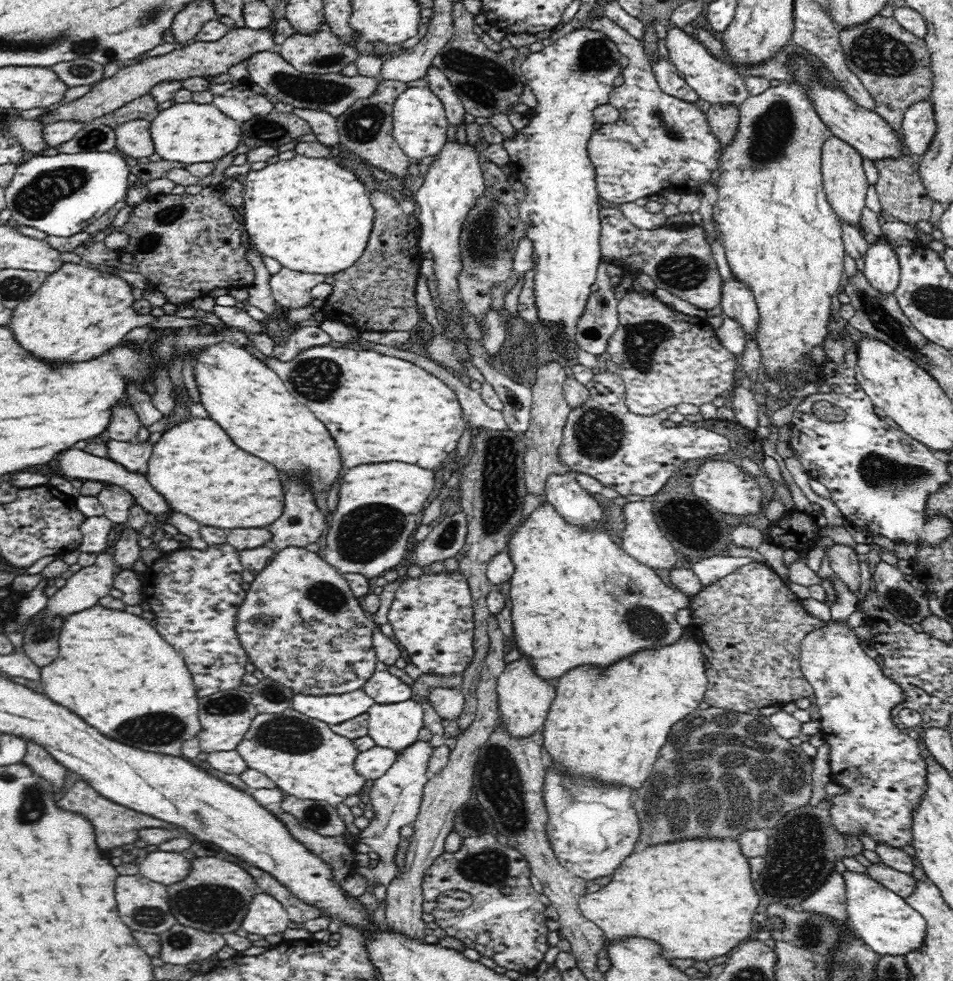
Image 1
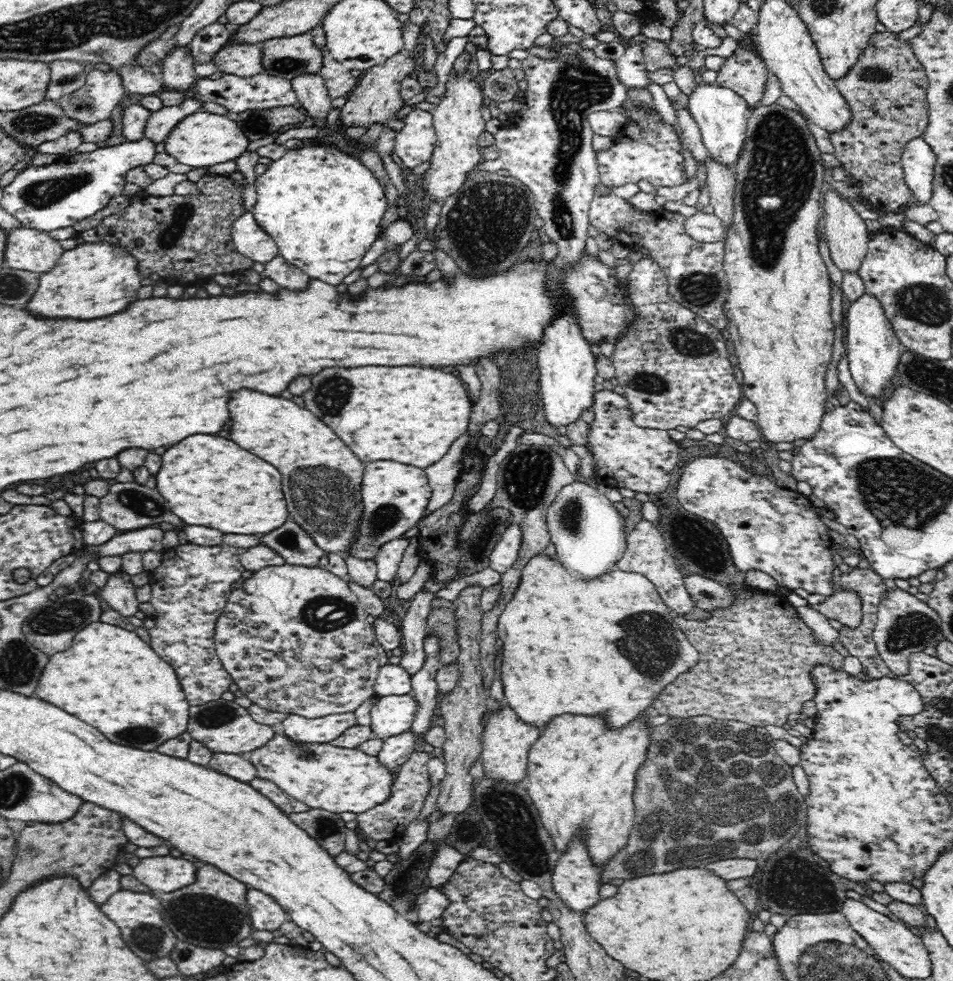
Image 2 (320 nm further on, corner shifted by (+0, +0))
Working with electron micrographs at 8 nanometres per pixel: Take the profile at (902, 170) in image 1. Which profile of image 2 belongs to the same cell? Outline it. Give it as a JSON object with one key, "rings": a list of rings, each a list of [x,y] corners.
{"rings":[[[886,31],[875,33],[869,45],[864,49],[858,62],[835,84],[842,97],[846,99],[852,118],[850,122],[834,132],[828,132],[828,137],[834,146],[834,156],[840,166],[848,172],[847,180],[860,188],[862,202],[873,211],[904,212],[905,207],[912,202],[912,193],[904,182],[901,154],[905,144],[913,138],[918,138],[927,129],[929,123],[927,90],[928,77],[924,67],[912,53],[906,41],[900,41],[896,33]]]}

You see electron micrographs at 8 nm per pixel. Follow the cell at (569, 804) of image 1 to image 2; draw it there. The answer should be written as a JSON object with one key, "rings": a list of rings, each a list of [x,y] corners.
{"rings":[[[574,840],[566,853],[559,856],[558,862],[552,872],[552,889],[558,895],[558,899],[570,909],[584,916],[585,912],[601,901],[599,895],[601,870],[592,865],[592,859],[588,855],[585,844],[581,840]]]}

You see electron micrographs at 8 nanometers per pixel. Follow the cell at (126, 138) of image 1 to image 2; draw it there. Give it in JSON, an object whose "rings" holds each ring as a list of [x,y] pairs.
{"rings":[[[195,94],[184,98],[178,105],[163,106],[158,111],[151,112],[144,129],[144,136],[152,142],[164,142],[180,121],[188,115],[203,111],[204,103],[203,99]]]}

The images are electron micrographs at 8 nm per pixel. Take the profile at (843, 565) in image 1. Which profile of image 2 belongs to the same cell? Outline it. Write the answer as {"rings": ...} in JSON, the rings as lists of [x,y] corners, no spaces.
{"rings":[[[836,591],[825,597],[823,603],[812,606],[828,620],[838,620],[842,626],[850,629],[858,628],[863,617],[860,597],[854,591]]]}

